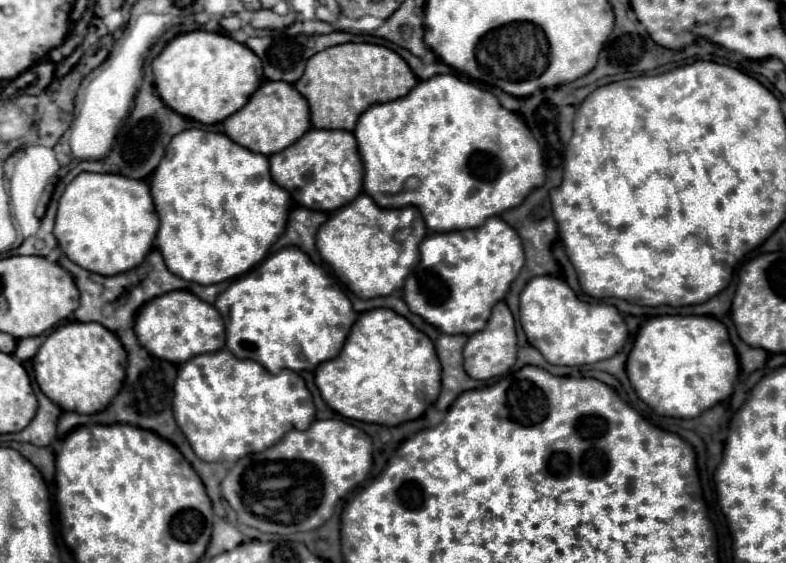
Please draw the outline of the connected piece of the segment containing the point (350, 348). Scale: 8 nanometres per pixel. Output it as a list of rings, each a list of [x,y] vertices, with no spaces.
[[[392,309],[366,311],[352,325],[338,357],[316,369],[322,399],[346,419],[386,427],[418,419],[440,393],[440,361],[432,341]]]

